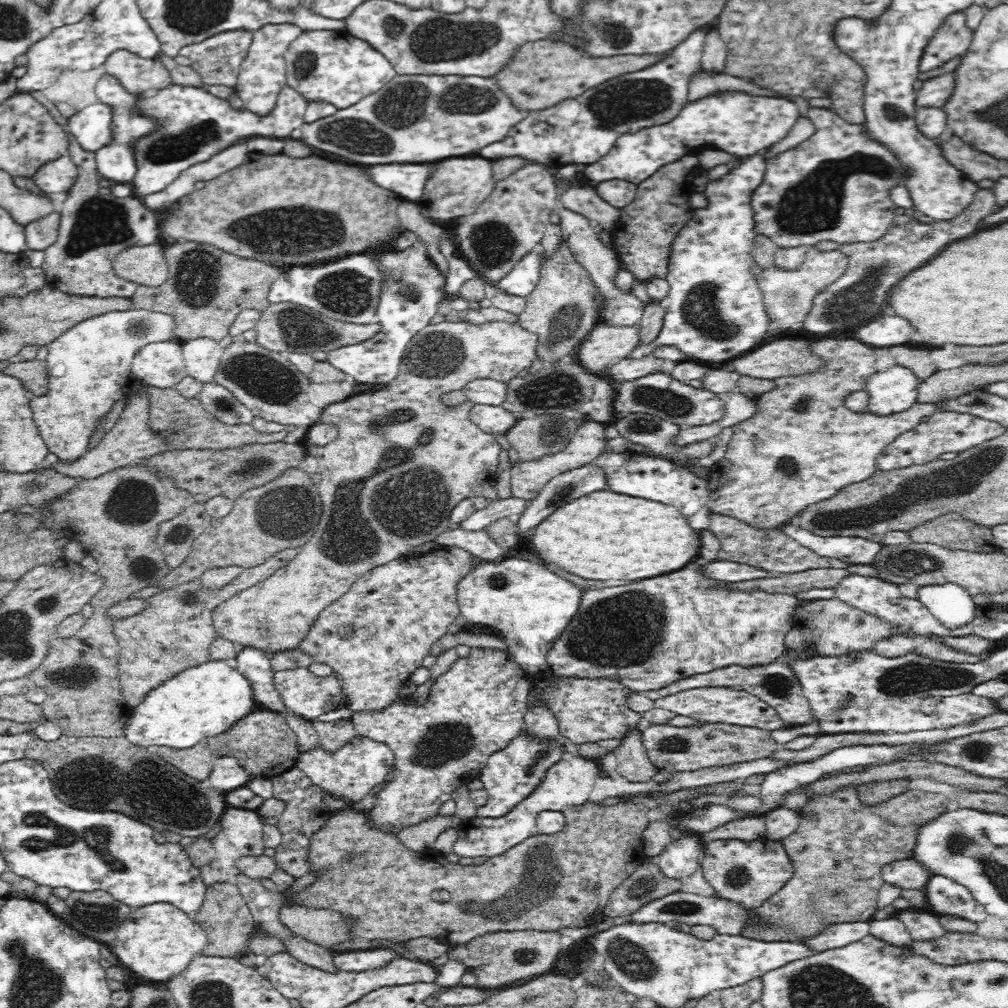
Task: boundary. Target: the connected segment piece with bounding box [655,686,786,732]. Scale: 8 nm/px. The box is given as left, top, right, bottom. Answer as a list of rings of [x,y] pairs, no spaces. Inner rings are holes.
[[[729,687],[692,688],[656,700],[656,708],[671,710],[676,715],[692,717],[700,723],[725,723],[776,731],[786,727],[776,709],[744,690]]]

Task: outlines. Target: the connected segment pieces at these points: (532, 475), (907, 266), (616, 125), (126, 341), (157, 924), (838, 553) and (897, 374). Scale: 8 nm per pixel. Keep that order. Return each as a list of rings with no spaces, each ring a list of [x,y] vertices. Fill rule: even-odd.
[[[585,419],[582,426],[578,427],[575,435],[568,443],[568,446],[554,454],[544,455],[539,459],[521,461],[511,468],[512,493],[516,498],[531,501],[538,496],[546,483],[555,476],[574,470],[576,467],[592,465],[601,456],[606,448],[606,437],[604,435],[605,423]]]
[[[978,190],[972,204],[954,220],[923,224],[913,215],[896,216],[886,235],[873,242],[856,242],[844,245],[843,252],[849,256],[848,268],[839,280],[812,298],[812,308],[800,328],[826,334],[848,330],[852,322],[866,322],[874,314],[880,314],[886,306],[886,294],[918,266],[924,266],[930,258],[940,254],[950,242],[966,238],[980,230],[978,218],[996,210],[996,196],[992,190]]]
[[[701,28],[696,29],[664,58],[644,70],[612,78],[585,90],[581,96],[565,99],[550,108],[526,112],[502,142],[482,148],[480,156],[490,160],[514,156],[557,168],[567,164],[590,165],[598,162],[610,152],[620,135],[665,125],[676,118],[688,103],[691,78],[704,71],[701,58],[706,35]]]
[[[136,308],[108,311],[76,323],[47,345],[48,356],[44,363],[48,390],[30,400],[29,406],[49,452],[64,463],[73,463],[89,451],[90,438],[101,419],[110,412],[116,400],[127,395],[126,390],[134,378],[131,366],[137,351],[150,343],[175,340],[174,324],[172,315],[164,313]],[[78,388],[88,388],[88,394],[80,394]]]
[[[157,902],[136,908],[118,928],[116,942],[112,946],[116,958],[134,970],[140,978],[157,982],[169,981],[182,973],[195,956],[203,952],[207,945],[207,932],[200,924],[192,922],[182,910],[169,902]]]
[[[788,523],[780,528],[790,538],[799,542],[802,546],[809,548],[816,554],[823,557],[838,559],[849,564],[873,564],[874,558],[877,557],[878,551],[883,547],[880,542],[872,542],[867,538],[852,537],[852,536],[837,536],[837,537],[824,537],[818,536],[800,525],[795,523]]]
[[[898,365],[894,368],[888,368],[884,372],[874,373],[868,379],[865,388],[869,394],[868,413],[886,416],[908,410],[917,402],[917,388],[921,381],[909,368]]]

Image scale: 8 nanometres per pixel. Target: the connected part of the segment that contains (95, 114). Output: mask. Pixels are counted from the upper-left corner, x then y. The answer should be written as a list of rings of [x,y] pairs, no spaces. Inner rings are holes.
[[[102,102],[86,106],[68,119],[69,131],[82,149],[92,151],[104,148],[113,141],[114,110]]]

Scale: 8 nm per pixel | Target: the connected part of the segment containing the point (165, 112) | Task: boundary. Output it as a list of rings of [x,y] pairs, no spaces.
[[[170,83],[160,90],[152,89],[136,95],[134,111],[154,121],[156,130],[136,138],[132,142],[137,171],[133,178],[133,196],[146,196],[164,190],[180,174],[198,164],[210,160],[214,154],[228,146],[254,138],[286,138],[292,130],[304,124],[306,99],[288,84],[281,90],[274,108],[266,115],[256,114],[248,108],[236,109],[226,98],[219,98],[202,87]]]

